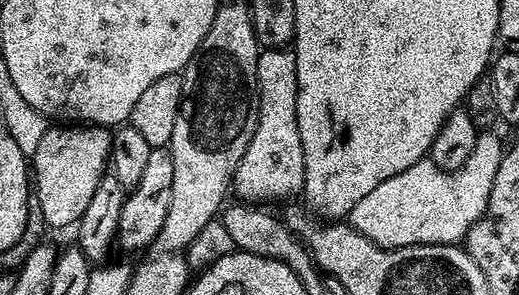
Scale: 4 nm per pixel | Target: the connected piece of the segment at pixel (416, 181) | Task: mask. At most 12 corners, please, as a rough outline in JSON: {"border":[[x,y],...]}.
{"border":[[478,134],[444,171],[387,177],[347,217],[380,247],[460,244],[479,221],[503,143]]}

